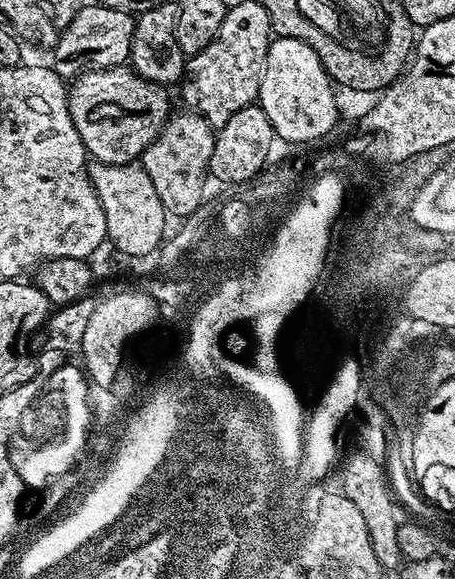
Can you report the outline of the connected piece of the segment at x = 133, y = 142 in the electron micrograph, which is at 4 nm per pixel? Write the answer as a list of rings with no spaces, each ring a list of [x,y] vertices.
[[[132,67],[91,68],[72,77],[68,85],[69,113],[86,153],[101,164],[140,161],[171,115],[170,89],[138,76]]]

